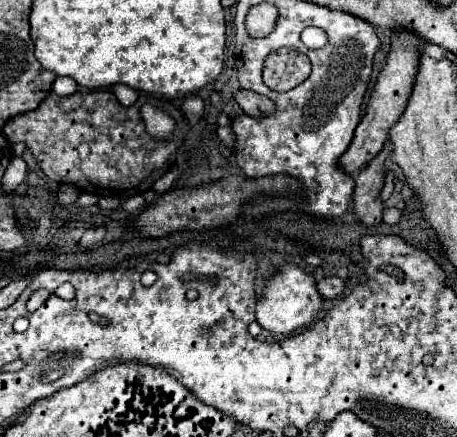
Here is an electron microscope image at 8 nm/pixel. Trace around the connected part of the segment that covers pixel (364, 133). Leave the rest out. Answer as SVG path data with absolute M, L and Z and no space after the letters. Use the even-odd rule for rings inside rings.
M393 32L391 52L387 56L383 72L379 74L377 86L375 86L373 96L371 96L371 100L367 104L367 110L365 110L365 116L361 118L361 122L355 130L355 138L353 138L351 146L339 158L339 168L345 170L347 174L353 174L353 172L365 168L379 154L379 150L383 148L383 144L389 136L391 126L403 114L403 108L407 106L407 100L409 100L409 94L411 94L411 84L415 80L417 66L419 66L419 44L423 44L423 40L417 38L411 32Z

